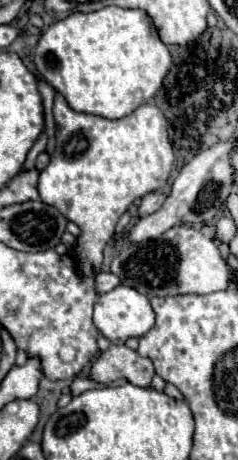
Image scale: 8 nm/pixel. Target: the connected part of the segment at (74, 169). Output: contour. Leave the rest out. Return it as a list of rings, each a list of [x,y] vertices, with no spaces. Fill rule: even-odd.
[[[62,94],[54,98],[54,120],[56,120],[56,150],[50,158],[50,164],[40,172],[38,192],[44,204],[50,204],[70,220],[76,222],[82,230],[82,236],[76,238],[74,254],[78,256],[80,270],[86,276],[98,272],[102,264],[104,246],[110,242],[118,218],[132,206],[132,202],[144,194],[162,190],[168,182],[174,152],[168,137],[169,122],[162,116],[162,110],[154,104],[144,104],[136,108],[130,116],[120,120],[108,120],[94,114],[74,112]]]

